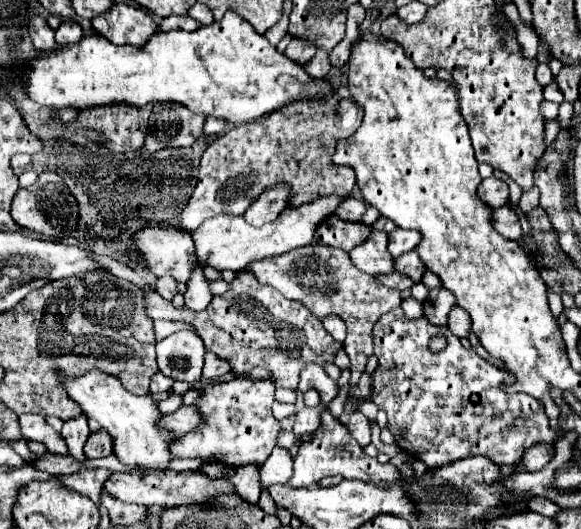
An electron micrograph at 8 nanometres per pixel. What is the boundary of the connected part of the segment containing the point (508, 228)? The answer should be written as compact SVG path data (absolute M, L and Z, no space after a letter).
M502 206L502 208L494 210L492 222L494 222L494 228L496 228L504 238L510 238L510 240L520 240L520 238L522 238L522 226L520 226L520 222L518 222L518 214L516 214L512 208Z

